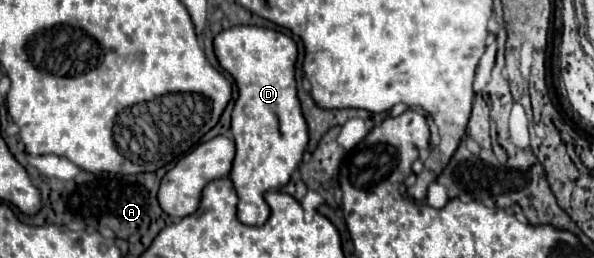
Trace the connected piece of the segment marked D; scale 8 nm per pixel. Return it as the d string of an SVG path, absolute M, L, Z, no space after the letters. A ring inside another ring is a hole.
M234 26L214 40L220 66L230 72L238 86L238 100L232 112L232 134L236 158L230 178L238 192L238 220L248 226L262 226L270 218L264 192L290 182L308 146L308 124L296 90L298 44L276 30L258 26Z

